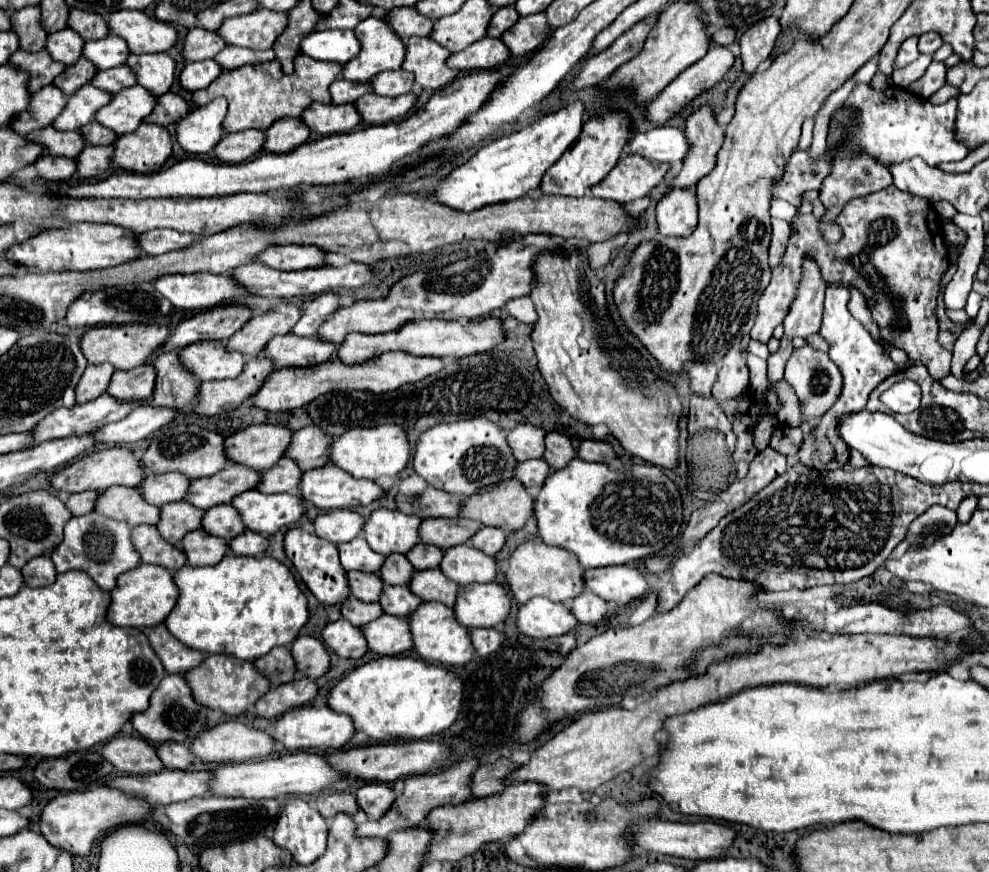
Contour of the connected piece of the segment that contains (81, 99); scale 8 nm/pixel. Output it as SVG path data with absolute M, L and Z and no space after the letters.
M91 84L81 86L73 96L69 96L65 110L53 120L53 128L67 132L67 130L79 130L87 122L93 120L95 112L103 108L111 96L103 90L93 88Z

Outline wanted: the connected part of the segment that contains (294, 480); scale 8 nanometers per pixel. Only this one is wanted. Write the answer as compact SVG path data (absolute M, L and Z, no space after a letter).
M281 458L273 470L265 470L261 474L261 482L257 482L257 490L261 492L291 492L297 488L301 478L301 470L289 458Z

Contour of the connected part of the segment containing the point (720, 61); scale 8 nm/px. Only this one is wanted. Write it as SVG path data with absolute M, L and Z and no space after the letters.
M713 46L709 48L709 52L695 62L693 66L689 66L687 70L683 70L683 74L677 76L677 80L673 80L649 106L647 106L647 118L657 122L657 124L665 124L669 118L673 118L687 102L691 102L695 96L699 96L703 90L709 90L711 86L715 86L717 82L721 82L725 78L725 74L731 70L735 62L733 52L727 46Z

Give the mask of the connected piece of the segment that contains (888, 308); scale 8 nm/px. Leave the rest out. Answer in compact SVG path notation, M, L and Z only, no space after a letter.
M895 186L863 198L853 198L837 218L843 228L843 238L837 244L824 244L819 232L820 218L812 213L796 214L793 222L797 232L789 238L781 264L773 268L773 278L759 298L759 312L751 328L751 338L767 342L775 326L783 322L801 280L803 254L813 252L825 282L853 284L865 298L873 296L877 300L873 320L885 342L905 350L913 364L927 366L931 378L943 380L949 376L951 352L937 342L939 324L935 316L939 282L949 260L947 246L941 240L943 232L939 230L937 214L927 198L901 192Z

